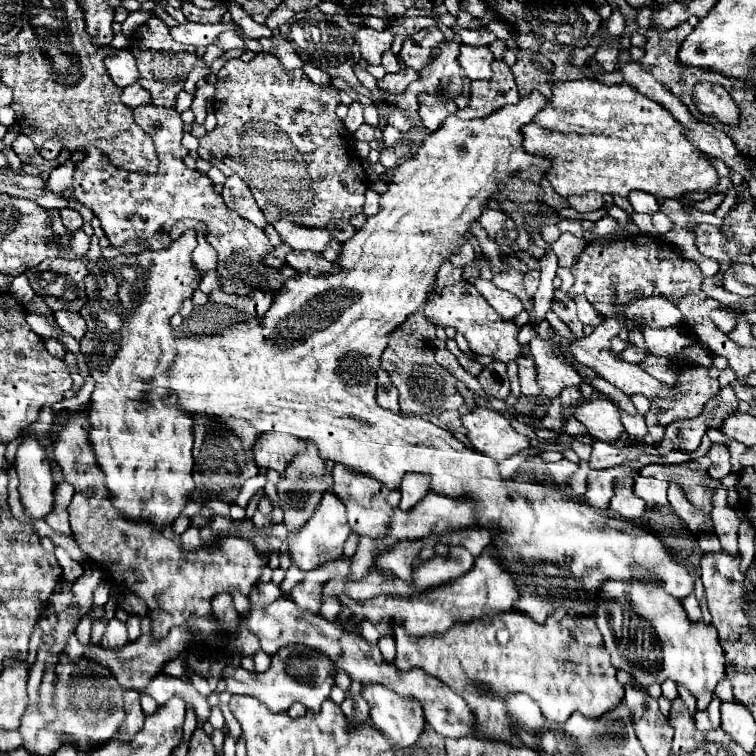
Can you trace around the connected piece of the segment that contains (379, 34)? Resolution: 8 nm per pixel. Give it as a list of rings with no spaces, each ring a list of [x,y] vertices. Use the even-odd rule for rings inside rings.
[[[361,27],[355,33],[355,41],[359,43],[361,57],[365,57],[369,63],[377,65],[381,63],[383,51],[387,51],[393,43],[393,33],[389,29],[385,31],[375,31],[369,27]]]

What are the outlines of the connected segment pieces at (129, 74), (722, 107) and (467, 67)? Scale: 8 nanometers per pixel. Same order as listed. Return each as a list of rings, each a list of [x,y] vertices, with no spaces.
[[[121,49],[119,55],[107,59],[105,67],[107,67],[107,73],[113,77],[115,85],[119,85],[119,87],[127,87],[127,85],[137,81],[135,57],[127,49]]]
[[[706,81],[697,83],[694,87],[693,101],[697,109],[705,115],[715,115],[719,117],[719,121],[731,125],[739,123],[737,105],[731,101],[729,93],[717,83]]]
[[[461,45],[459,63],[469,79],[491,79],[493,77],[491,61],[493,61],[493,55],[487,47]]]

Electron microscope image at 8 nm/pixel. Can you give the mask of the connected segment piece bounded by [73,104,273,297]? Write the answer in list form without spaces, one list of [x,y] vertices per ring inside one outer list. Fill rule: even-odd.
[[[148,104],[135,108],[133,114],[135,122],[149,134],[159,149],[159,173],[155,177],[143,177],[121,171],[109,163],[109,157],[99,147],[87,145],[85,159],[75,165],[73,177],[75,197],[101,221],[111,247],[119,249],[129,241],[143,241],[149,251],[167,249],[167,245],[171,245],[171,227],[185,217],[193,217],[205,223],[207,241],[217,251],[221,289],[239,297],[247,297],[251,291],[263,289],[269,267],[265,267],[261,261],[273,251],[273,245],[261,229],[249,221],[243,221],[235,211],[223,205],[223,197],[213,191],[213,183],[207,175],[185,167],[183,157],[189,151],[181,143],[183,121],[179,113],[167,107]]]

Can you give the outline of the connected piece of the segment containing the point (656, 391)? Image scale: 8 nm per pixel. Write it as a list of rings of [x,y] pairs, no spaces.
[[[606,318],[603,323],[594,328],[590,335],[583,335],[583,337],[577,337],[577,339],[571,339],[569,341],[569,351],[573,355],[573,359],[577,359],[579,363],[591,367],[595,373],[599,373],[603,379],[607,379],[611,385],[619,387],[623,393],[627,395],[633,395],[633,393],[641,393],[645,395],[649,401],[655,401],[655,399],[679,399],[681,393],[675,385],[667,385],[655,377],[651,377],[641,365],[637,363],[627,363],[619,357],[615,357],[611,353],[611,340],[617,336],[620,331],[620,324],[614,318]]]

